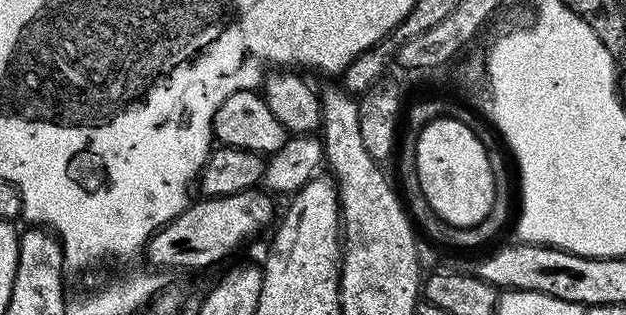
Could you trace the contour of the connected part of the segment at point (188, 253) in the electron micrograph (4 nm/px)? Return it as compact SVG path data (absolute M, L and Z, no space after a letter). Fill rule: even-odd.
M262 189L241 191L215 199L202 197L199 200L199 203L191 202L171 223L154 232L144 248L151 268L183 267L186 271L198 271L201 267L210 267L228 258L245 239L264 230L274 215L275 200Z

